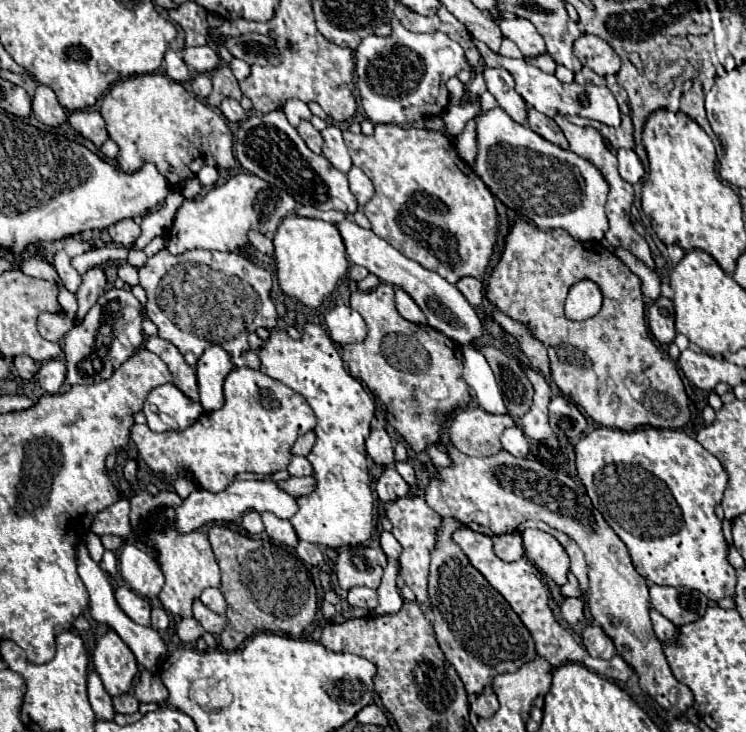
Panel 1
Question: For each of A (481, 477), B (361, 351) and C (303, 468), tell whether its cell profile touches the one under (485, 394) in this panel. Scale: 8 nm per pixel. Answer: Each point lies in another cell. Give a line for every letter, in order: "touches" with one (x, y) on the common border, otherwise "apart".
A: apart
B: touches (463, 377)
C: apart

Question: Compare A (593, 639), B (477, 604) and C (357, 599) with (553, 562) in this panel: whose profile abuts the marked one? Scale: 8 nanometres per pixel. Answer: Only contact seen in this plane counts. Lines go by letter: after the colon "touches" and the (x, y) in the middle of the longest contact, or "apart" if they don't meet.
A: apart
B: apart
C: apart

